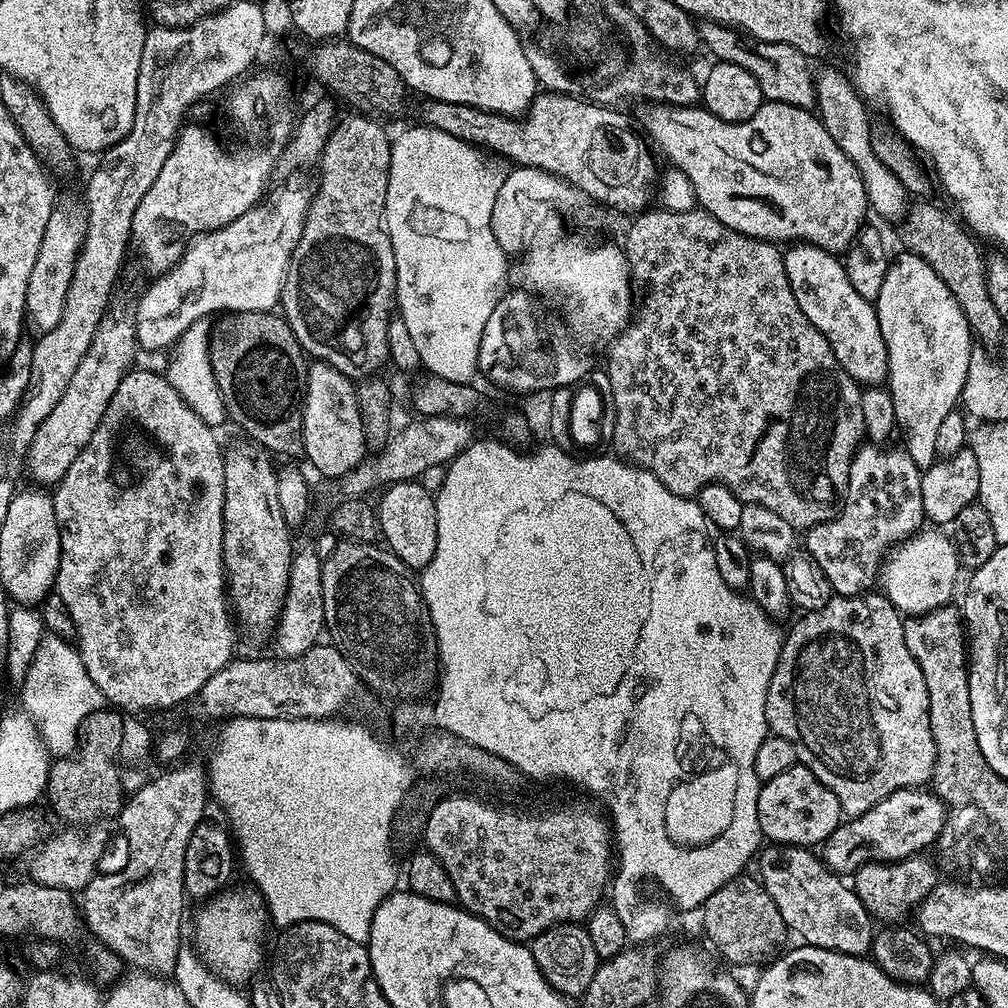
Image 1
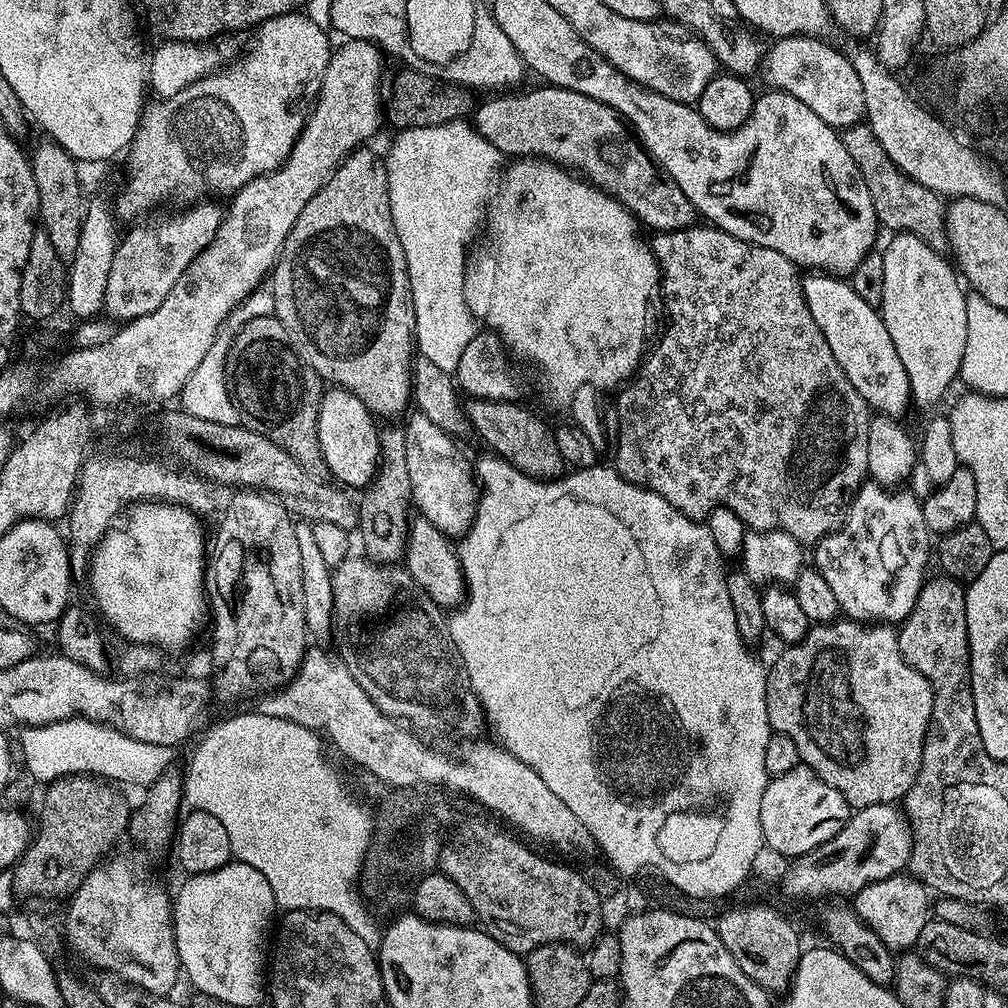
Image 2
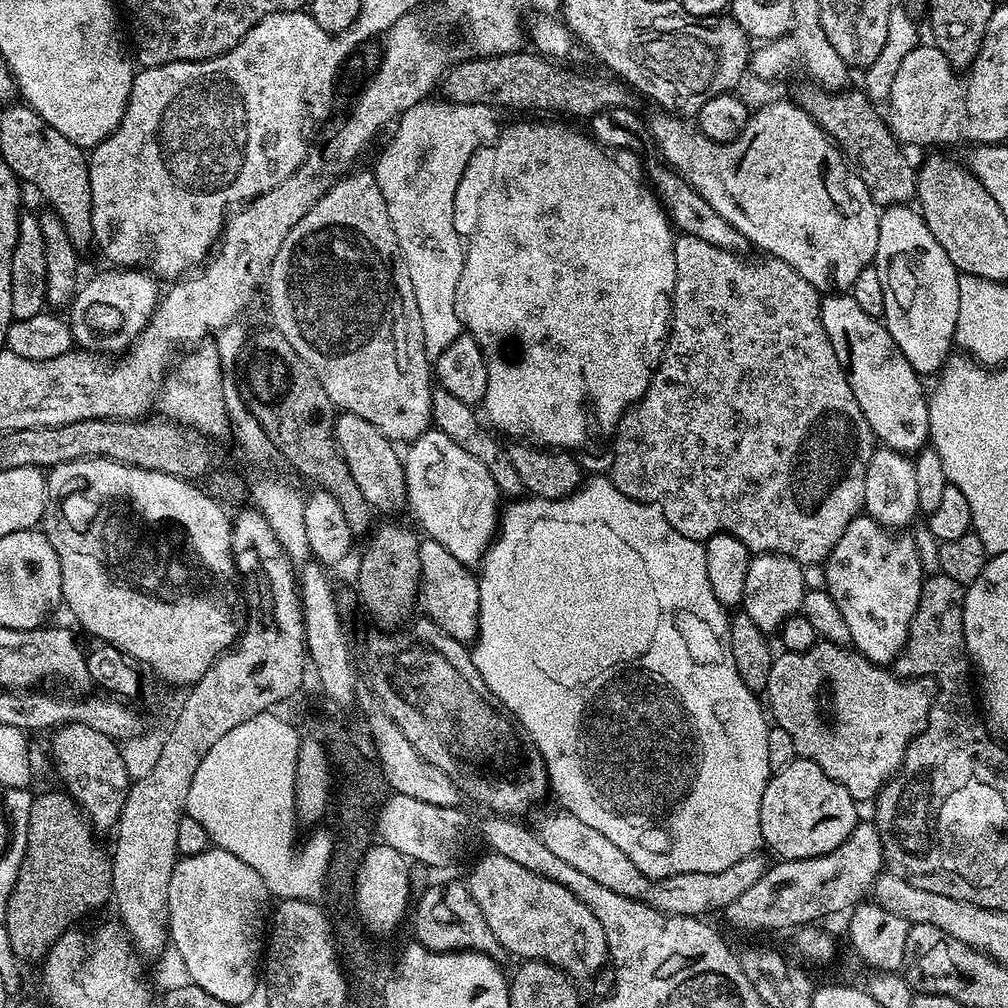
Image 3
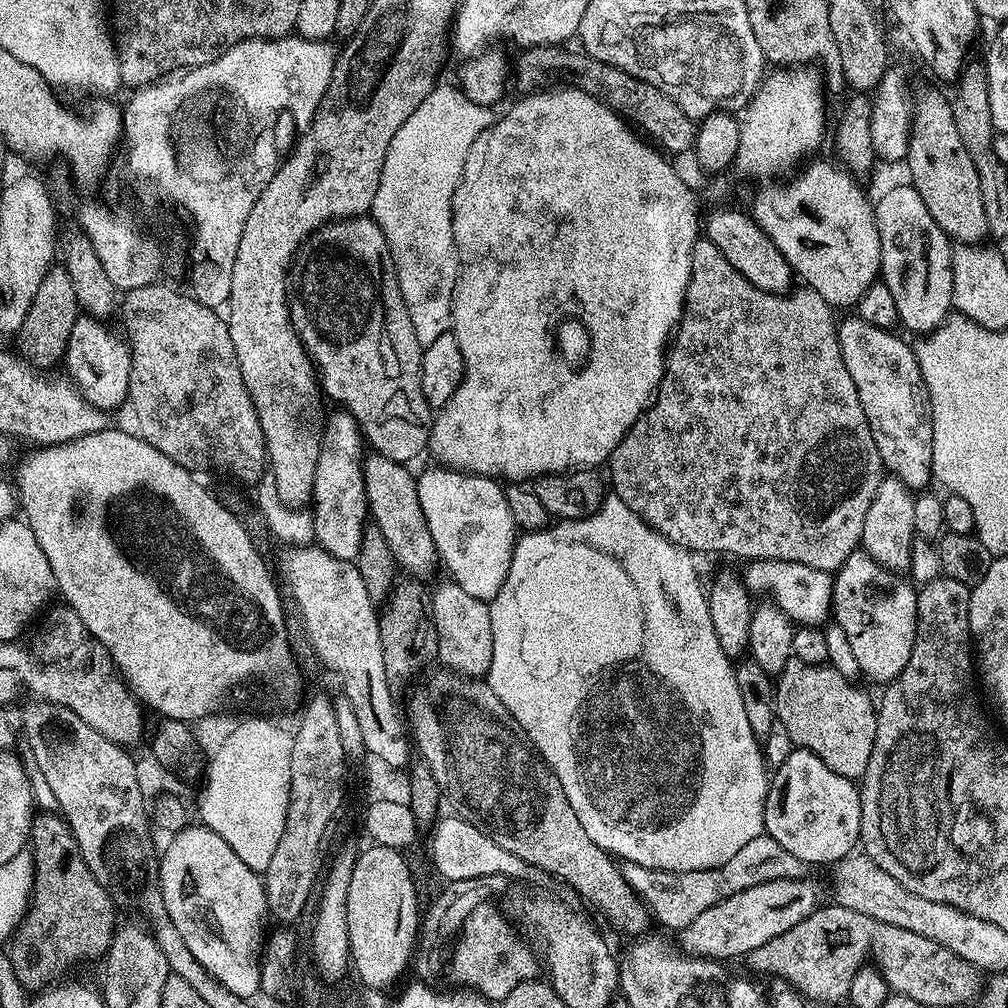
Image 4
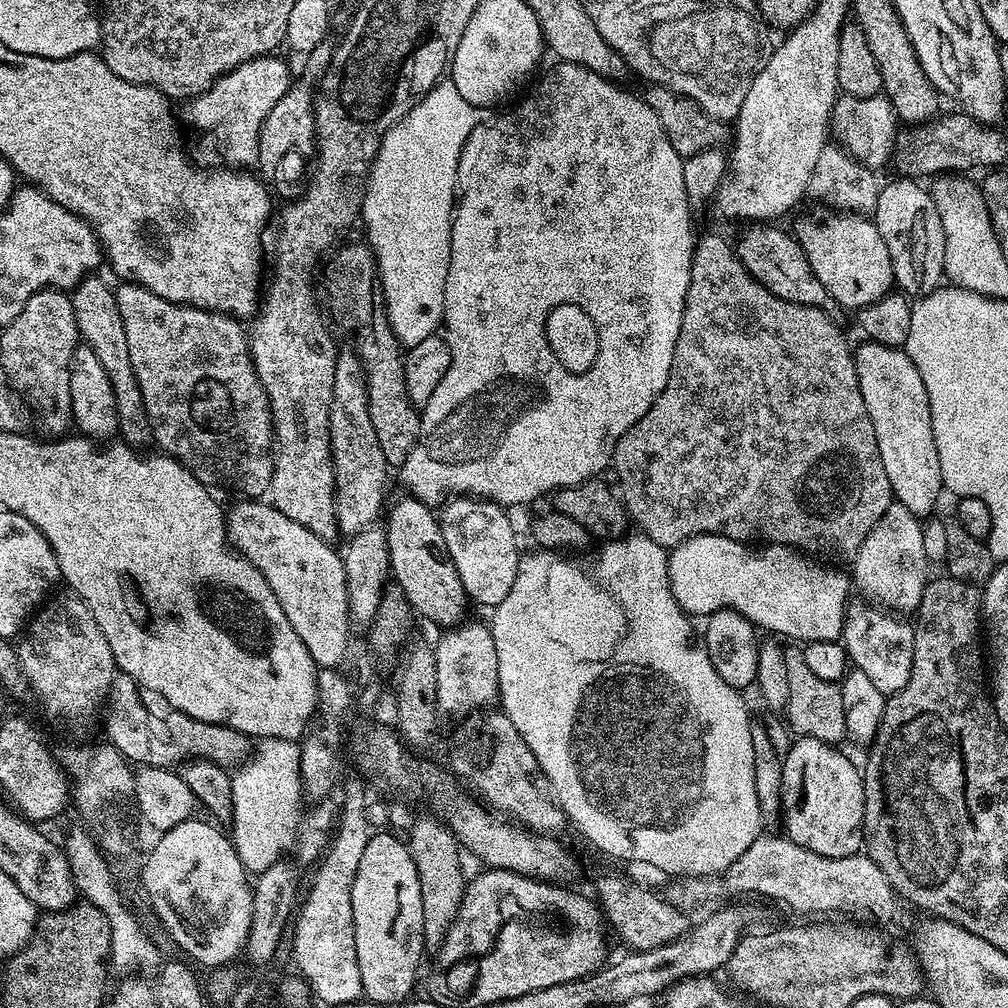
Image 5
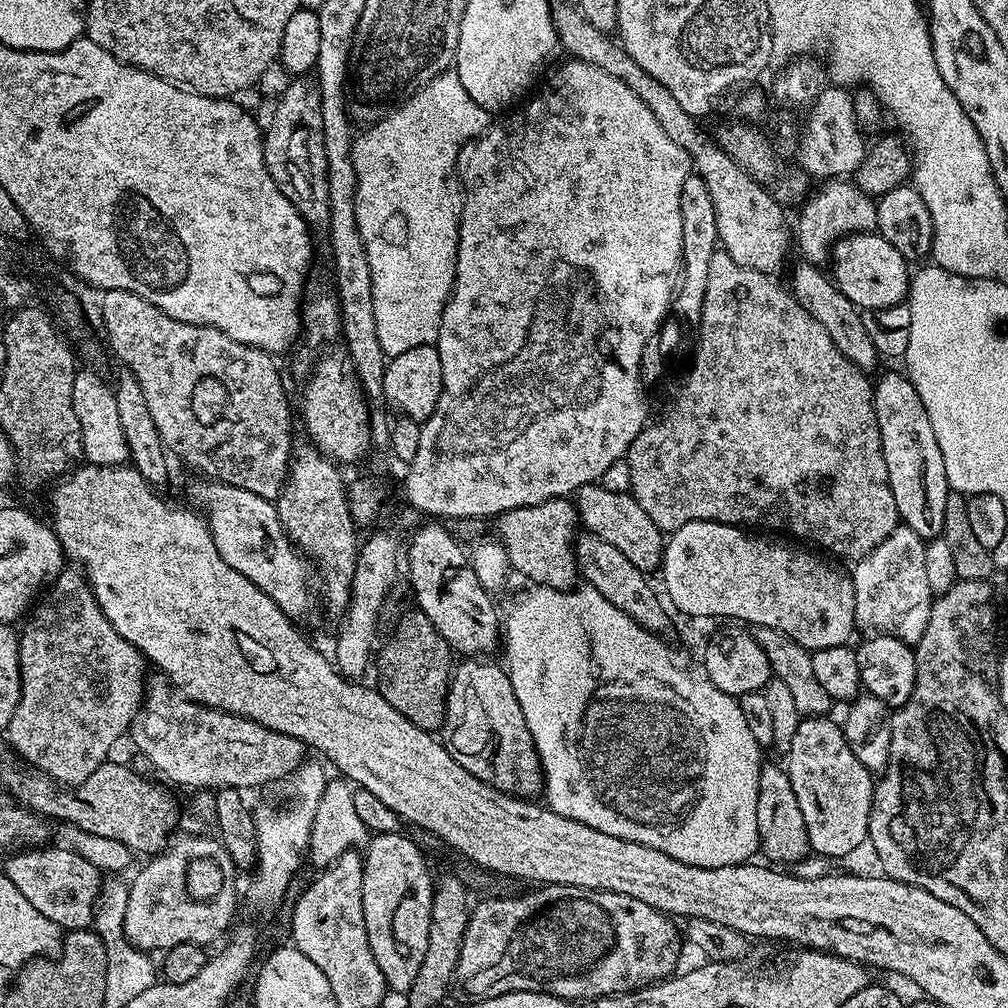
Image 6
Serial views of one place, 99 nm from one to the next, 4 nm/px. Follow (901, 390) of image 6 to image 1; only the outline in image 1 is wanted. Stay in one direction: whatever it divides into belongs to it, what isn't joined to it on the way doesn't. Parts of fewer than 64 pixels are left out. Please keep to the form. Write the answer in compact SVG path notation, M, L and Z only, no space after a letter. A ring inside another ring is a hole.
M799 242L791 245L792 249L784 252L784 265L786 266L786 278L790 278L790 286L794 290L794 298L798 298L798 306L806 318L820 333L830 342L830 350L834 358L861 386L880 386L888 378L888 359L886 358L886 342L882 342L882 330L878 326L878 318L873 301L862 298L854 286L850 286L850 278L846 274L844 265L839 255L822 250L813 244Z

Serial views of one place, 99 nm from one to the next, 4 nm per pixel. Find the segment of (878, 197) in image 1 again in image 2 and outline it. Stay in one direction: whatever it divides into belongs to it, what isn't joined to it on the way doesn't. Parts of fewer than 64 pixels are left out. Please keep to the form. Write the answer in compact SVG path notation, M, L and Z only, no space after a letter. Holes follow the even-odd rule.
M786 36L775 41L772 49L768 48L762 61L762 75L769 89L779 90L798 98L798 102L806 102L822 122L826 122L837 130L853 128L864 120L864 91L862 82L858 82L858 74L848 61L843 51L838 52L823 39L815 36Z

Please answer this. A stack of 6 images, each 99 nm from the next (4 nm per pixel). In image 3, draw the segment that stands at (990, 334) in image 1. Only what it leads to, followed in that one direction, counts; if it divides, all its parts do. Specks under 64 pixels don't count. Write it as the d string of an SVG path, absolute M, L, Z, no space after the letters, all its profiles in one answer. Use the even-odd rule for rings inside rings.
M807 86L808 88L796 88L790 93L791 99L824 133L832 139L833 144L844 153L849 164L856 169L856 173L862 178L862 182L870 190L870 198L877 206L891 206L894 204L908 204L917 199L916 181L917 169L908 161L905 149L892 133L891 127L883 115L876 113L874 105L868 101L864 92L852 92L853 90L841 90L829 92L826 88Z

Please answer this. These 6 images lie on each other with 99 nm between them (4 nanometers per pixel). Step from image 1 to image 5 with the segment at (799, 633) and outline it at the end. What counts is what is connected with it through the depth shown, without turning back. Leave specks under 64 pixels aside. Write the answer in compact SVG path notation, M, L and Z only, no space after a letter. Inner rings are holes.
M785 647L784 657L790 681L790 698L784 707L789 729L797 737L809 736L818 738L827 744L839 745L840 739L843 741L846 736L846 718L842 710L839 683L826 678L818 678L818 674L814 674L814 670L810 670L810 666L806 666L806 658L799 647Z

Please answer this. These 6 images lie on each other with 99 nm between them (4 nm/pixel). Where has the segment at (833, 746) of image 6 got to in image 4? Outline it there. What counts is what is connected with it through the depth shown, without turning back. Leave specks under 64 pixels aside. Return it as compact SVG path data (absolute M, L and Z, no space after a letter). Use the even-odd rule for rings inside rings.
M793 747L790 758L771 773L764 807L764 830L778 846L790 850L806 866L835 866L860 844L860 790L842 774L834 774L818 754Z

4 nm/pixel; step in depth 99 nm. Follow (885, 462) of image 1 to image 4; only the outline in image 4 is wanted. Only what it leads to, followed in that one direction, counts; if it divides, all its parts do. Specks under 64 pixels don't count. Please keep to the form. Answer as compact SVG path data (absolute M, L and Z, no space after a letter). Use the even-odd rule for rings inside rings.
M857 550L842 562L842 566L834 573L832 581L832 611L834 623L846 630L846 638L858 661L861 673L872 680L877 680L880 686L898 678L902 670L906 670L906 662L910 662L910 654L914 650L916 637L916 594L917 589L911 588L904 581L905 577L898 572L892 572L882 566L873 556L863 550Z

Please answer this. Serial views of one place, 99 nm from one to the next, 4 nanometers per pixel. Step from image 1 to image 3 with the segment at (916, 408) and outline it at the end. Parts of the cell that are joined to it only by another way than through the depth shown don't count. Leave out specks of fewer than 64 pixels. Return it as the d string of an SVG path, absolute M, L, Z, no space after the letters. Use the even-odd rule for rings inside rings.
M894 204L880 212L878 250L874 266L878 270L878 278L882 278L882 294L886 294L882 323L888 329L890 338L894 338L898 350L906 354L906 362L910 362L916 372L939 373L954 348L958 322L958 282L961 273L951 264L945 250L942 250L942 246L938 244L930 232L930 227L915 207Z

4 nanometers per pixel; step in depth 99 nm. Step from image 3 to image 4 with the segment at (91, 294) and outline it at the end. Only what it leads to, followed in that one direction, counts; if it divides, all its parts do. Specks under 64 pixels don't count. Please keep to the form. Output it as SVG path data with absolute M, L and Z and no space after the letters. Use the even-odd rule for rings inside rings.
M77 316L74 330L70 330L70 338L66 342L62 364L63 367L68 367L68 379L75 384L82 398L86 398L86 402L90 402L90 406L101 408L103 412L111 413L112 408L127 401L132 350L119 331L111 332L104 324L107 323L103 319L94 316Z

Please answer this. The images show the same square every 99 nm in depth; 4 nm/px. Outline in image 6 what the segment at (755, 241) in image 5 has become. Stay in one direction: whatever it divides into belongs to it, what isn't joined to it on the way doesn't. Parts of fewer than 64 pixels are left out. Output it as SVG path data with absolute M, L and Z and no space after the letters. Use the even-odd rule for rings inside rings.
M800 262L800 265L792 272L792 284L790 291L795 296L808 314L816 318L826 332L833 339L834 346L842 352L850 362L867 372L874 371L880 355L870 340L870 334L862 323L861 311L840 292L835 281L825 271L815 264ZM824 272L824 274L823 274Z

